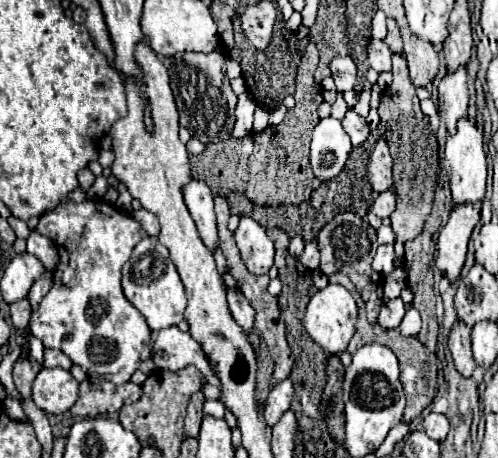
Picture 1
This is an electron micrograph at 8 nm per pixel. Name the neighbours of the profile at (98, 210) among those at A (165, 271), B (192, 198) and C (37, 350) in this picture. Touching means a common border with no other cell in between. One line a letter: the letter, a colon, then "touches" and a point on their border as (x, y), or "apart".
A: touches (125, 294)
B: apart
C: touches (38, 338)

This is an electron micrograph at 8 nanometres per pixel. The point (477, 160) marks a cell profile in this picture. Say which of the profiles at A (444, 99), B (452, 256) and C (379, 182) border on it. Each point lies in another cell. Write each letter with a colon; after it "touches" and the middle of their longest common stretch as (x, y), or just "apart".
A: touches (456, 126)
B: touches (466, 203)
C: apart

